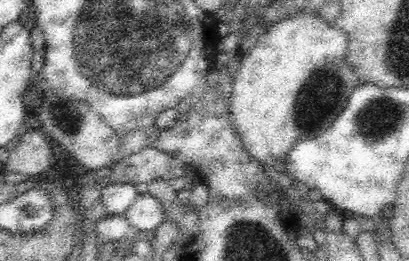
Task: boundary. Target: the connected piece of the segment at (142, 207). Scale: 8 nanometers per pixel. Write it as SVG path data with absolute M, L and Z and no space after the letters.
M139 194L125 216L138 231L154 233L166 219L162 204L148 194Z

